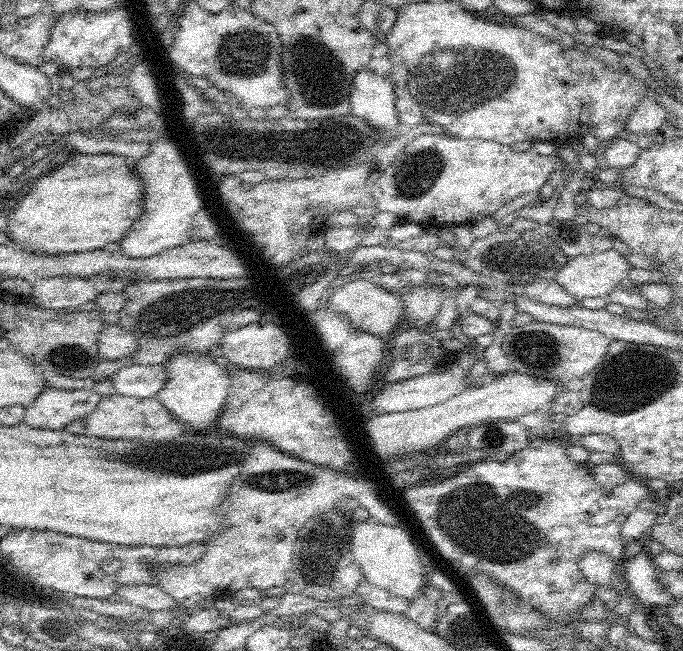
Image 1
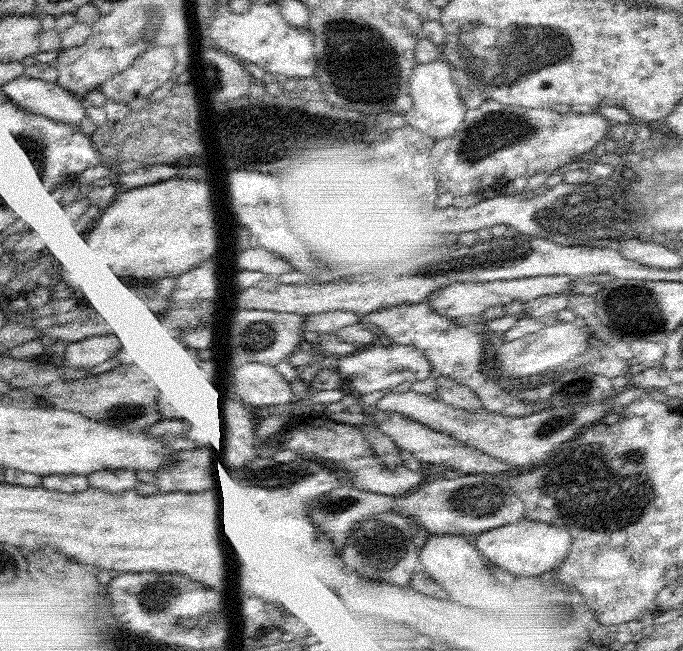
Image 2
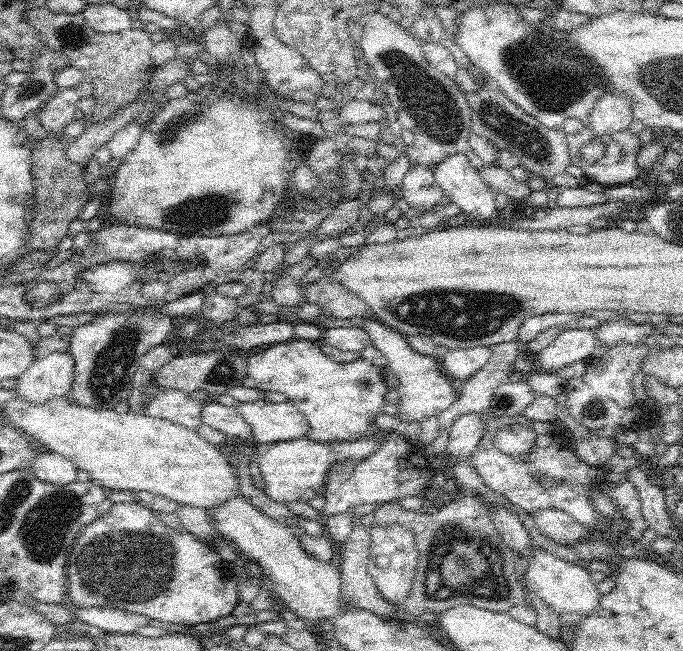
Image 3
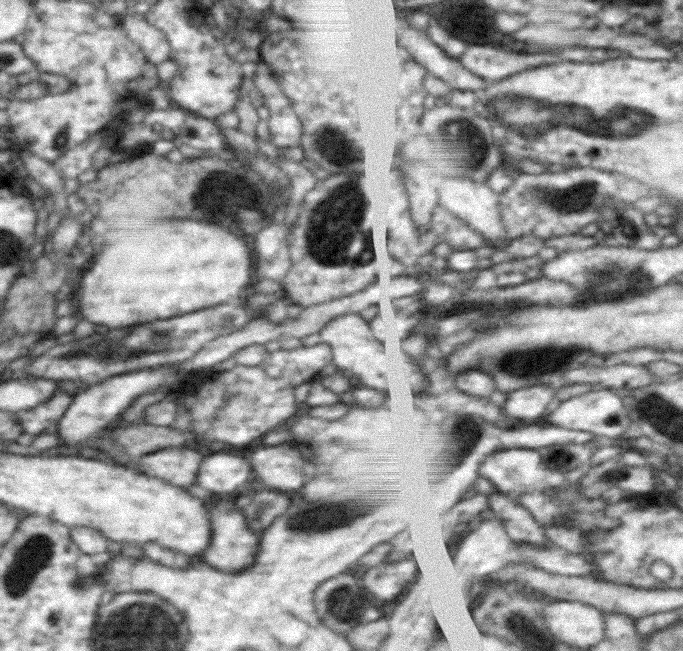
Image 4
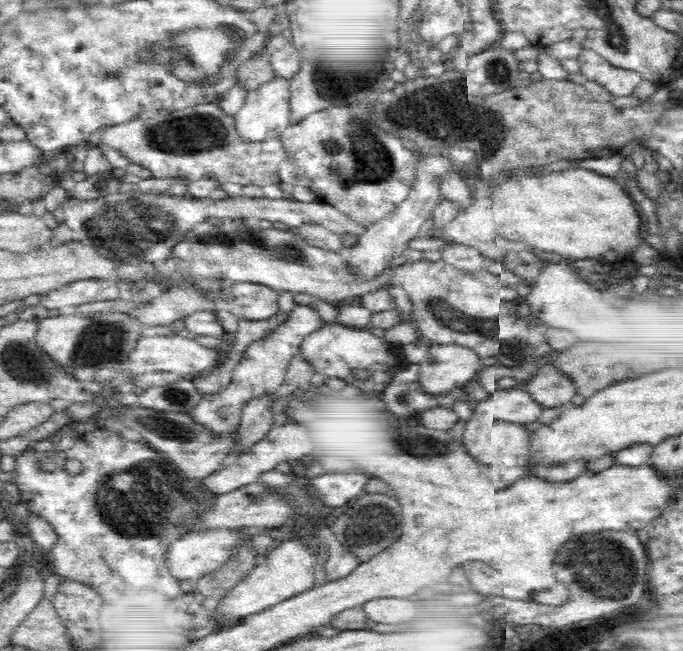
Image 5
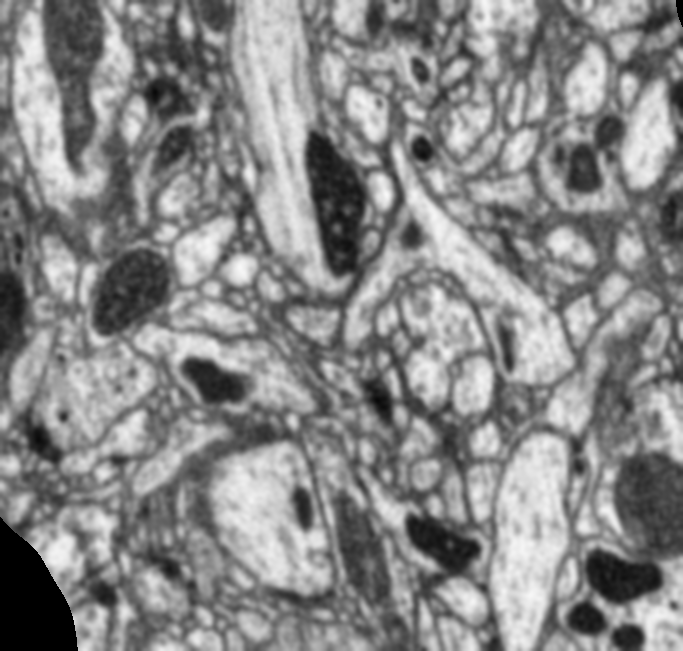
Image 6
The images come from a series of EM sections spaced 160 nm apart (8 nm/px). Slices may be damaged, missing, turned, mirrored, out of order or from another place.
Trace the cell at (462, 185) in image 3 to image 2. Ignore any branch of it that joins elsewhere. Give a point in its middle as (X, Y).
(437, 110)

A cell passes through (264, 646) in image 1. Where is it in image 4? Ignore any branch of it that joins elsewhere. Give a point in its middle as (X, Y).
(484, 551)

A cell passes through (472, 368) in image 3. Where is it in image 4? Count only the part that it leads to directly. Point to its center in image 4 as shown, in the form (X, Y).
(528, 403)

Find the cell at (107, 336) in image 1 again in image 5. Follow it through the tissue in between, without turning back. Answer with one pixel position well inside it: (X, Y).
(551, 388)

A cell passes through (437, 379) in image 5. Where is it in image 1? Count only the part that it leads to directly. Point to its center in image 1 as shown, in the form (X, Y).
(261, 346)

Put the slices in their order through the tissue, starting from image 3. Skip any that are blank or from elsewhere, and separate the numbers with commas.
3, 6, 4, 5, 2, 1

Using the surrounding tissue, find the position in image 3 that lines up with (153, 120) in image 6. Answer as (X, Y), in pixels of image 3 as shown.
(585, 146)

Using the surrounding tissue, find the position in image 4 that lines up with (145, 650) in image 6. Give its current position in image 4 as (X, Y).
(72, 113)

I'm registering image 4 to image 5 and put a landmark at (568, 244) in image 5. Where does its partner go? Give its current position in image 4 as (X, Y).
(136, 316)

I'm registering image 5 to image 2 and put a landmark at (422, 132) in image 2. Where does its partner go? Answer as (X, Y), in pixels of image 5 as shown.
(288, 127)

